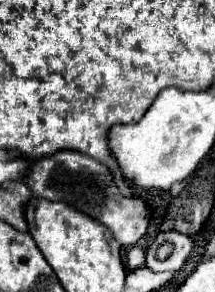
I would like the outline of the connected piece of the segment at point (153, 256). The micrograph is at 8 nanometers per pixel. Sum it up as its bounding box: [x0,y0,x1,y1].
[146,231,192,271]

